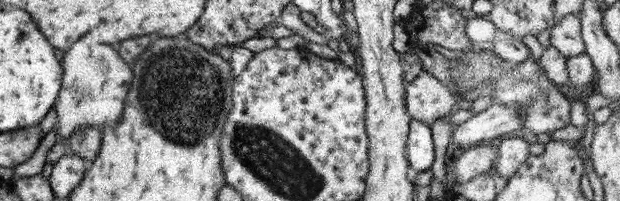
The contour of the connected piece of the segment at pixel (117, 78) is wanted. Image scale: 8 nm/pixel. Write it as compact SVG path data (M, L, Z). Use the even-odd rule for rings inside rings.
M86 35L82 39L78 39L62 58L62 79L61 86L57 95L57 100L53 103L56 111L56 133L58 141L68 141L69 137L76 131L82 130L83 127L92 126L98 128L100 131L103 127L114 127L122 113L123 101L126 92L129 90L132 79L132 72L130 65L126 63L118 54L115 47L110 45L102 45L98 43L94 37L86 41Z

